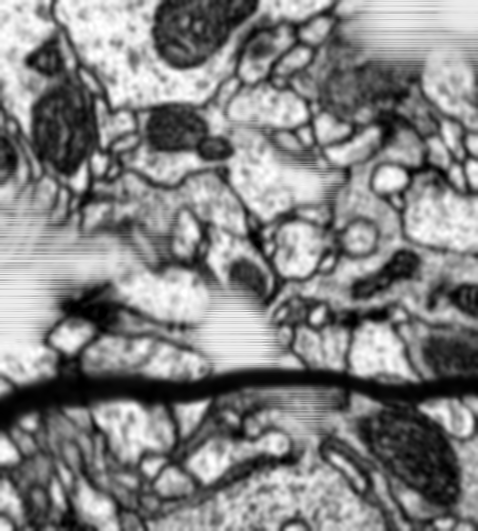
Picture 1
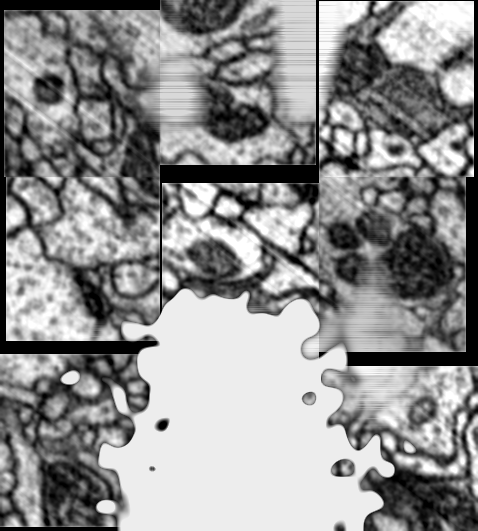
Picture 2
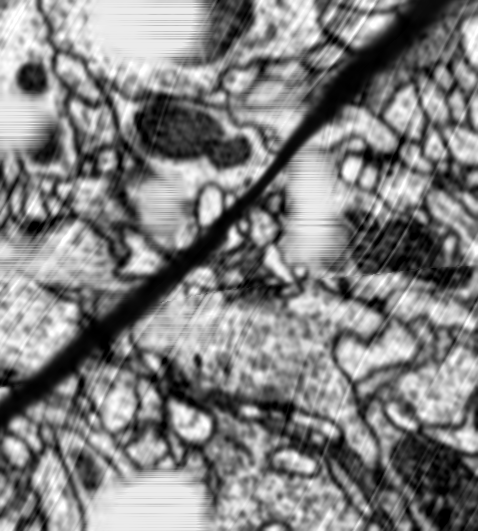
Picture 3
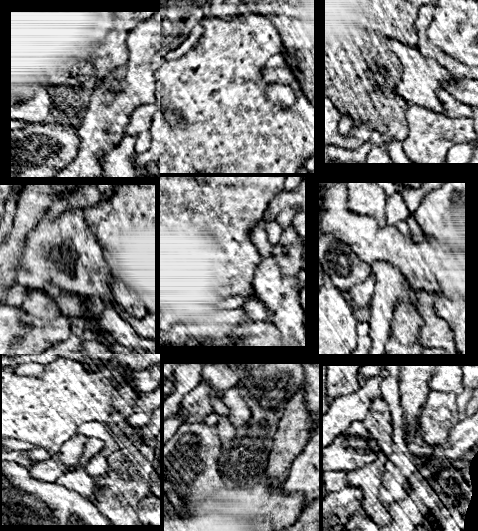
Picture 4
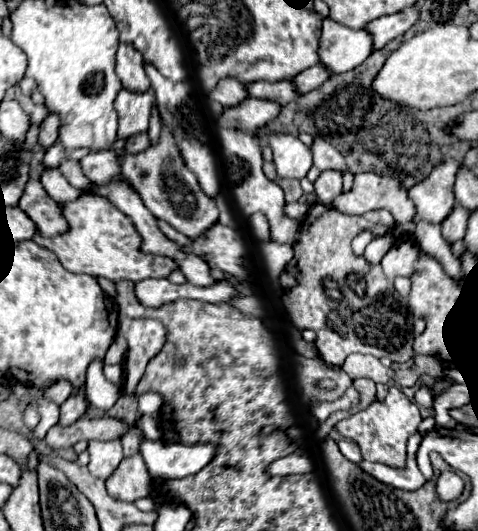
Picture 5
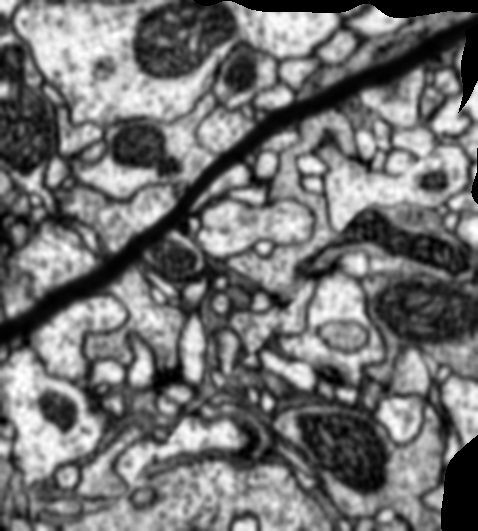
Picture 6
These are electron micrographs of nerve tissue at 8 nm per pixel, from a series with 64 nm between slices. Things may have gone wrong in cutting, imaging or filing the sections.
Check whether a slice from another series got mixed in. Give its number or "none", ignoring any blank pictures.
4

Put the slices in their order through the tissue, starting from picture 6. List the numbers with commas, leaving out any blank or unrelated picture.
6, 1, 3, 5, 2

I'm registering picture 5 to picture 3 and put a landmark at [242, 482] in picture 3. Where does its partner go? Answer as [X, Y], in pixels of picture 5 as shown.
[223, 504]

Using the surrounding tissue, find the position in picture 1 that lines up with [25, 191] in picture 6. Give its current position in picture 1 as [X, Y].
[67, 195]

